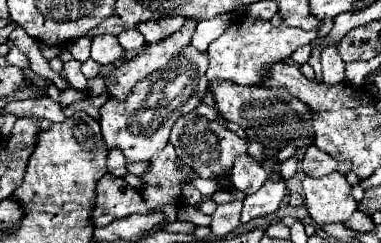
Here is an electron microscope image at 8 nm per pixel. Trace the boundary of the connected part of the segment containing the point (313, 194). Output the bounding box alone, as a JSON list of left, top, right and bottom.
[304,173,356,223]

